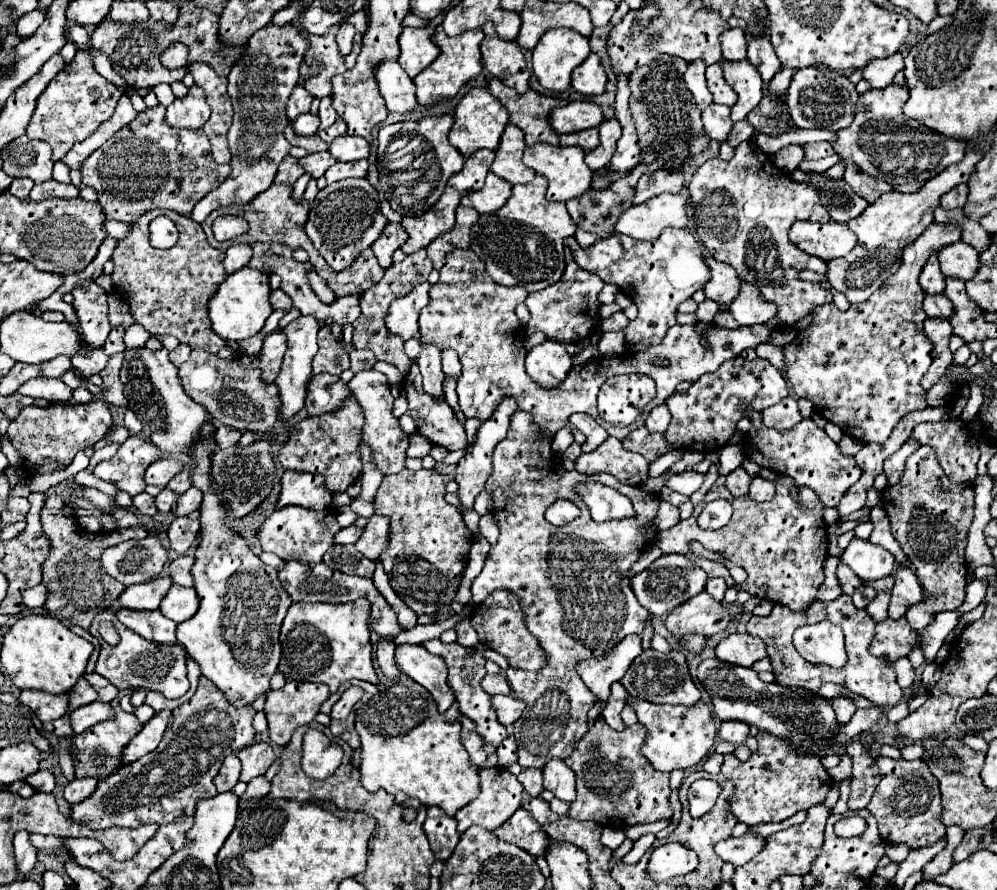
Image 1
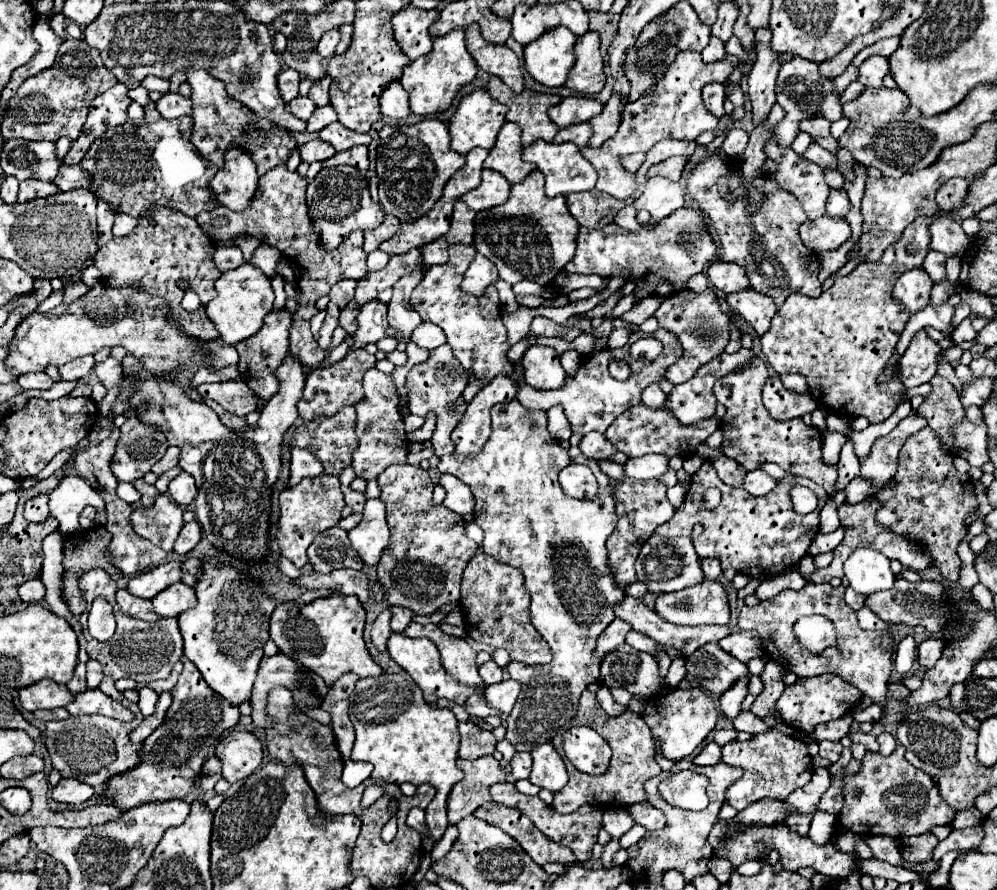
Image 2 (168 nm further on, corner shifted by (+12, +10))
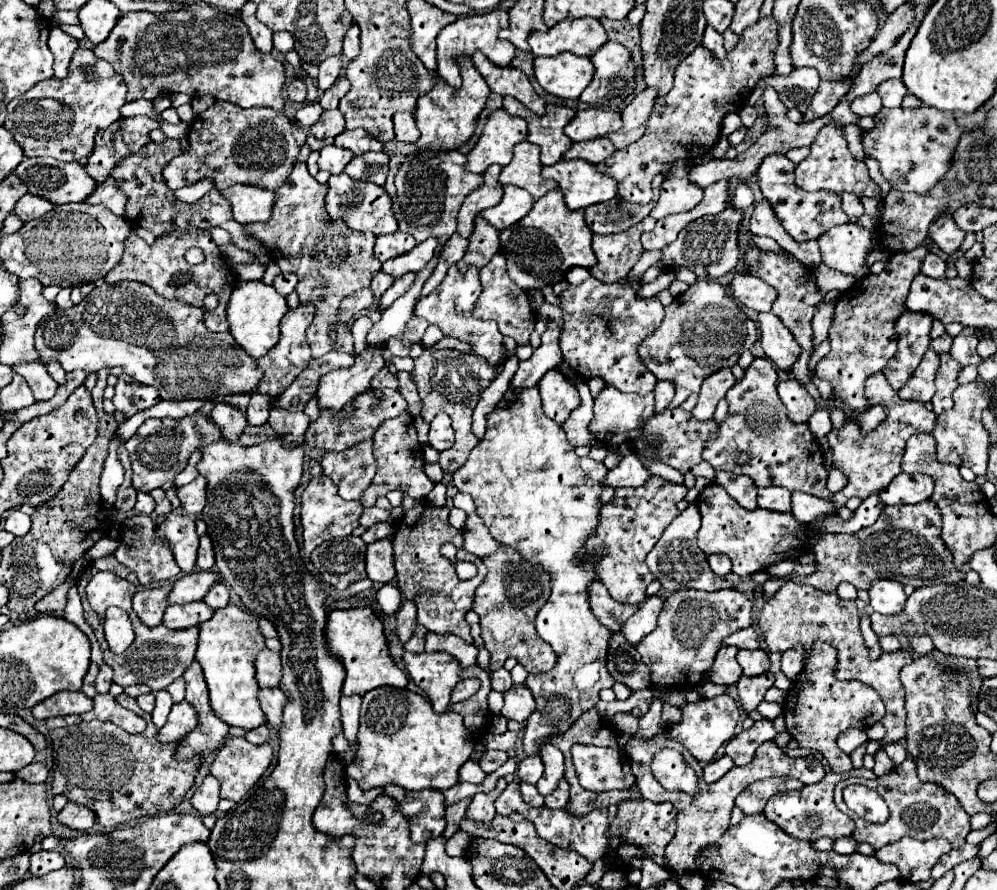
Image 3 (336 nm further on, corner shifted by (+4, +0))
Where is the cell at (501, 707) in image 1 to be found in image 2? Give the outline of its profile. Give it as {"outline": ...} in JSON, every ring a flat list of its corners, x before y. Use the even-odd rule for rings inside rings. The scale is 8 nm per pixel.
{"outline":[[506,678,498,684,492,684,484,690,484,698,486,698,488,706,500,710,504,716,510,714,518,694,520,694,520,684,516,680,510,680,510,678]]}

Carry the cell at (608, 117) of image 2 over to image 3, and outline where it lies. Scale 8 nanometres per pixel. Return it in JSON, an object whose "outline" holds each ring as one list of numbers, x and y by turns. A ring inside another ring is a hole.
{"outline":[[646,88,632,100,632,104,628,104,624,108,624,112,622,112,624,126,618,132,608,134,608,138,612,140,612,144,616,148,624,148,624,146,636,142,644,134,646,120,650,116,650,110,652,110,656,98,658,98,658,88]]}

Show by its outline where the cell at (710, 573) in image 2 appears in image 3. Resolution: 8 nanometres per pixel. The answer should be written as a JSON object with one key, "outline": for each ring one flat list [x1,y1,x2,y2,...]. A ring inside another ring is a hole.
{"outline":[[710,554,710,556,708,556,708,564,710,564,710,568,712,568,720,578,724,578,724,576,730,572,730,568,732,568,730,558,728,558,726,554]]}

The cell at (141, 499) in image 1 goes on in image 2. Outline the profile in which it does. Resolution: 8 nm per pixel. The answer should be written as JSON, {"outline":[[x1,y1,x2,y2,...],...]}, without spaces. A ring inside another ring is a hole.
{"outline":[[136,480,136,482,132,482,132,486,140,492,140,504,142,504,142,506,152,506,152,504,154,504,154,498,156,498,156,494,158,494,156,486,146,484,144,480]]}

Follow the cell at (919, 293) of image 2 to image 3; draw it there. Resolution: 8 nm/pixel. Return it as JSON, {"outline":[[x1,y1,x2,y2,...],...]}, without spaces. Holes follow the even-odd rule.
{"outline":[[904,312,904,316,898,318,896,322,898,352,896,358,892,358,888,366,882,370,894,390,900,390,918,368,924,352,928,350,930,326,932,318,922,314]]}

